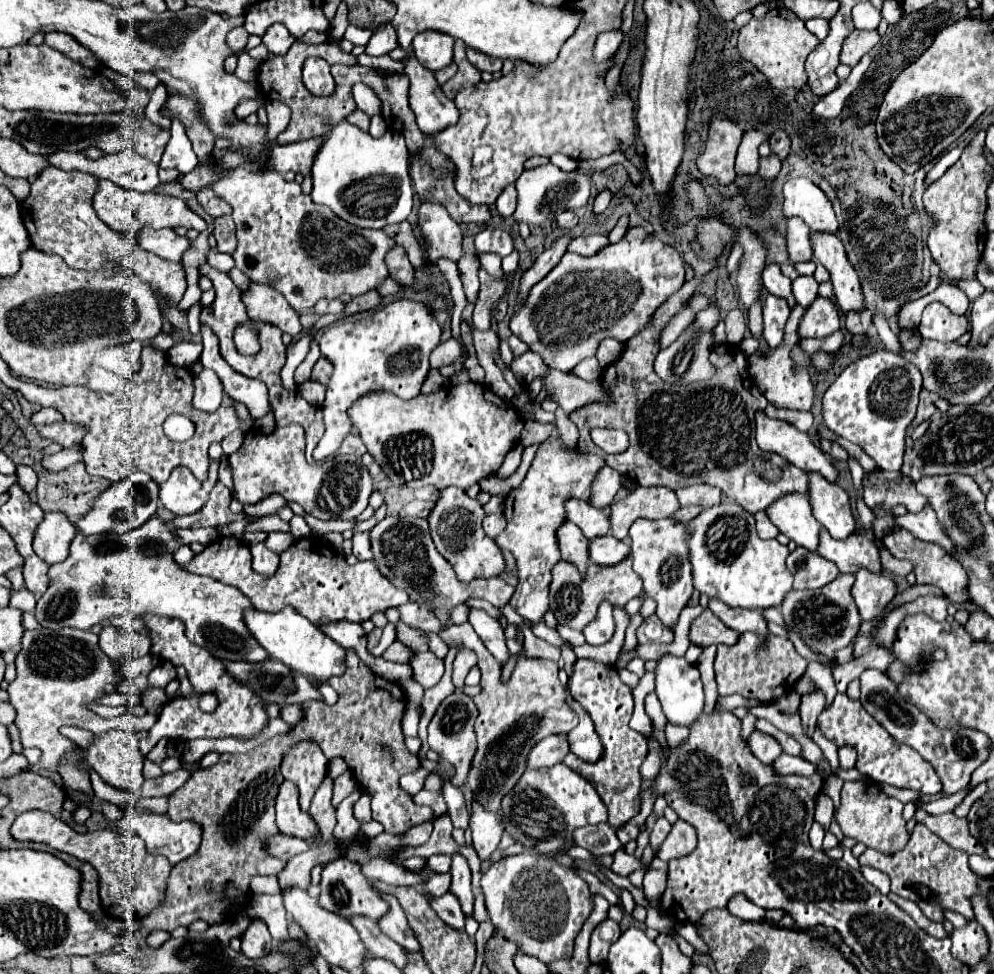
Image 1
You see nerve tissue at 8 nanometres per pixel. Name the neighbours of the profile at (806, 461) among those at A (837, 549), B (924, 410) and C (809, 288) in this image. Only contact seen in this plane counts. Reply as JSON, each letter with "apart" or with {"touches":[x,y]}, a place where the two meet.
{"A":"apart","B":"apart","C":"apart"}

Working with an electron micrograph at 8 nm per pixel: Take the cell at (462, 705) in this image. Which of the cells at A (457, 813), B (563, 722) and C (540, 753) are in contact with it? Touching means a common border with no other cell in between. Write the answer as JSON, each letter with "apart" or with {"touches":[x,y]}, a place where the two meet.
{"A":{"touches":[454,784]},"B":{"touches":[476,739]},"C":"apart"}

